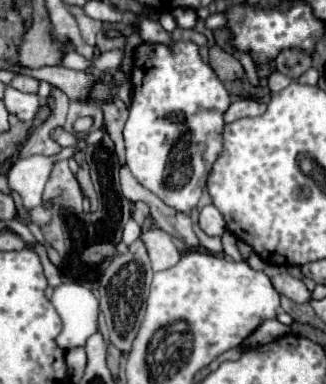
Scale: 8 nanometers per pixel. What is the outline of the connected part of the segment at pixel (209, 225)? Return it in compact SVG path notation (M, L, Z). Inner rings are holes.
M205 205L199 211L199 227L207 233L207 235L223 235L225 233L225 221L223 215L219 213L219 209L215 205Z

